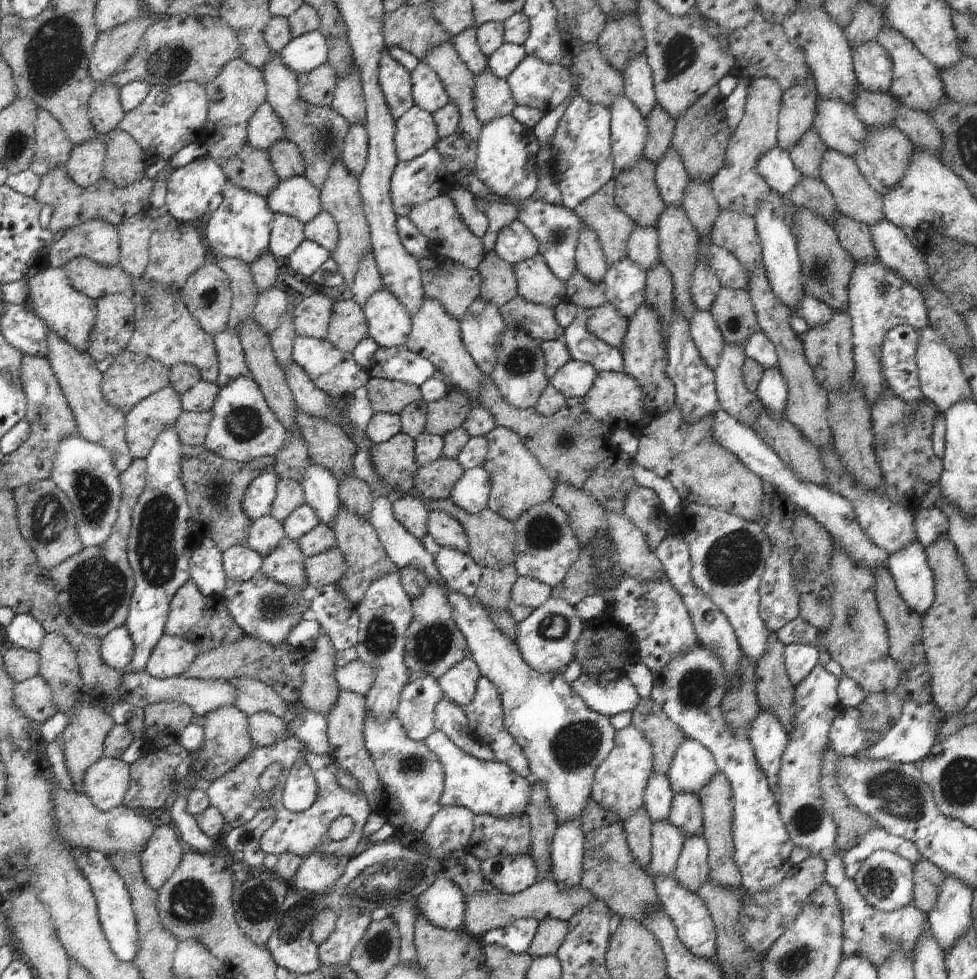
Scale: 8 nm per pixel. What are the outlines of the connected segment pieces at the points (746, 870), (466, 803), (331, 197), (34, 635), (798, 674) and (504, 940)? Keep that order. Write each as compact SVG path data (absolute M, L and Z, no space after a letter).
M698 642L692 650L673 658L665 669L653 673L653 676L651 699L662 706L668 718L688 739L701 742L714 755L717 769L730 781L733 792L733 857L744 890L748 894L772 890L793 868L789 856L795 844L784 826L779 804L766 775L757 765L749 737L735 735L724 720L720 705L726 688L720 659Z
M436 729L423 743L442 763L445 774L444 790L439 800L442 807L466 807L475 815L492 815L499 819L524 814L531 793L531 781L527 778L518 776L504 763L496 760L482 762L462 752L441 730Z
M336 161L327 174L326 182L319 192L322 211L326 211L337 224L339 232L338 242L331 252L331 257L338 265L338 270L343 276L346 286L350 288L355 281L355 276L361 260L368 257L372 250L369 222L366 220L363 202L359 189L359 179L348 172L343 161Z
M17 614L14 620L4 630L8 645L20 647L35 653L39 652L42 639L46 631L42 625L32 616Z
M794 643L785 646L784 658L788 678L796 686L814 670L820 658L824 657L821 655L820 648Z
M535 918L518 919L510 926L494 929L483 934L478 940L483 945L498 945L511 953L521 955L527 952L536 934L539 921Z

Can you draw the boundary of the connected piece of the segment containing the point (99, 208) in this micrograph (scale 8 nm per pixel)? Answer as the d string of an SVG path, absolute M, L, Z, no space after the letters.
M60 166L49 170L41 177L40 186L33 197L40 204L48 204L53 209L48 226L53 232L70 229L92 219L103 220L116 226L127 218L143 212L143 206L147 204L155 181L142 177L128 186L119 187L112 181L102 178L91 187L81 187L69 177L66 168Z

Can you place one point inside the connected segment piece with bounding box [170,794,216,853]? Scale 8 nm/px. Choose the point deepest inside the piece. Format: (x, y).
(184, 823)

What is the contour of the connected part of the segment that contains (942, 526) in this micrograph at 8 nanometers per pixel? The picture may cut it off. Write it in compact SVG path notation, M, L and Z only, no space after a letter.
M940 507L918 510L914 512L914 518L917 540L924 548L931 545L941 535L947 536L949 520Z

